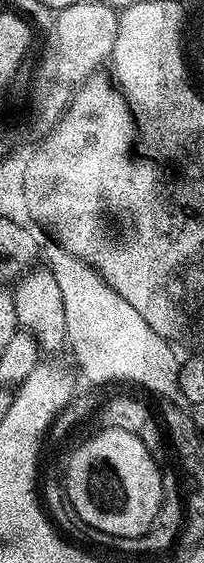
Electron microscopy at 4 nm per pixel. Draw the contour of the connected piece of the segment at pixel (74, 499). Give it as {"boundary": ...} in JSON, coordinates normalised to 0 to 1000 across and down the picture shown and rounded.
{"boundary":[[[480,760],[471,771],[456,776],[431,776],[353,806],[333,812],[333,828],[319,829],[314,840],[304,838],[304,869],[324,877],[324,890],[348,904],[368,911],[368,917],[387,920],[392,925],[412,924],[412,933],[436,940],[466,940],[480,945],[510,945],[520,950],[549,954],[554,957],[583,957],[593,954],[686,954],[696,952],[721,938],[745,931],[755,918],[775,915],[779,897],[799,890],[799,838],[789,829],[765,828],[770,813],[730,801],[696,787],[691,780],[676,780],[667,773],[647,773],[632,766],[608,766],[559,760]]]}

